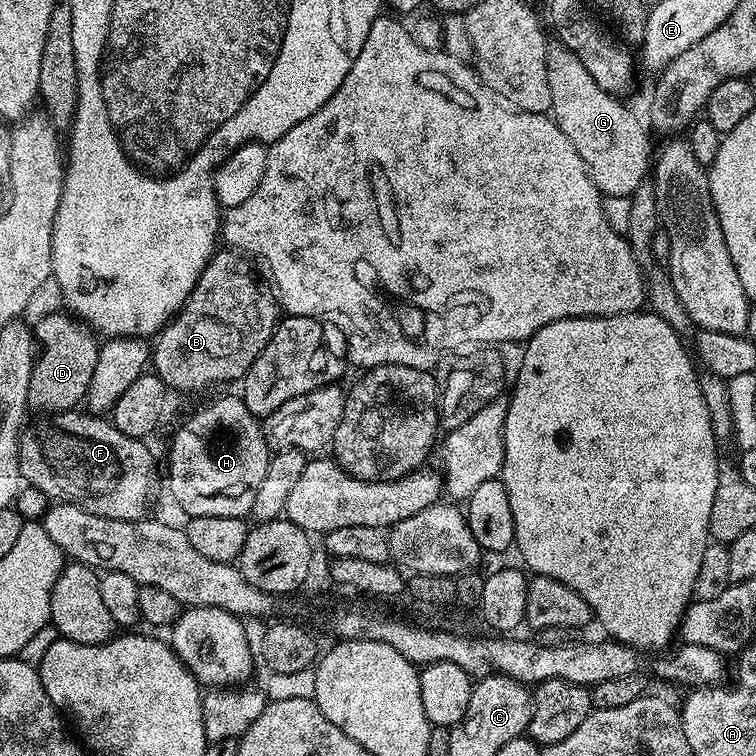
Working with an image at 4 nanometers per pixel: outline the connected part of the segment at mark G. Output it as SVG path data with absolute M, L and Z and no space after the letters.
M560 44L553 45L548 51L547 77L550 81L552 117L578 150L588 168L588 176L603 195L631 197L634 190L645 183L652 164L650 138L641 120L620 102L622 100L619 97L602 90L577 56Z

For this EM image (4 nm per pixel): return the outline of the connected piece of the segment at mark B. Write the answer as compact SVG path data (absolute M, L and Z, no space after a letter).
M235 250L217 251L202 270L190 298L155 337L150 364L173 393L196 392L223 380L243 381L254 358L270 342L282 309L275 295L260 285L251 267Z

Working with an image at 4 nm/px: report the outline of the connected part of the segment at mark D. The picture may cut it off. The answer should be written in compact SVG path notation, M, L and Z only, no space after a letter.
M64 310L46 313L34 324L34 335L40 349L30 374L29 409L33 413L40 412L36 414L73 411L79 405L76 403L87 397L94 366L98 366L100 344L97 337L75 315Z

